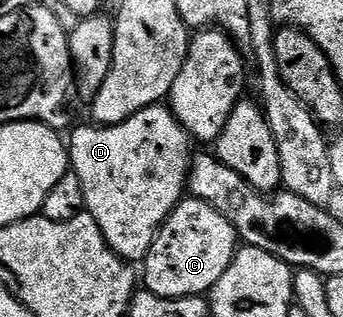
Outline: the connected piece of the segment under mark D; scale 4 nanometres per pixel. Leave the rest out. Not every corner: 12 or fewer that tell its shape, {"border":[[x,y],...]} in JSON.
{"border":[[163,104],[69,136],[84,209],[146,261],[193,137]]}

